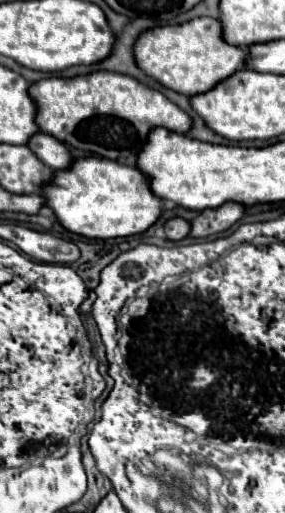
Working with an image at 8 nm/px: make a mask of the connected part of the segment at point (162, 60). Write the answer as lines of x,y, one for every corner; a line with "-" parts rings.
197,17
183,25
155,27
145,31
135,43
137,65
165,87
189,97
205,93
221,83
221,79
227,79
233,73
247,69
245,59
247,51
229,45
223,39
221,21
213,17

